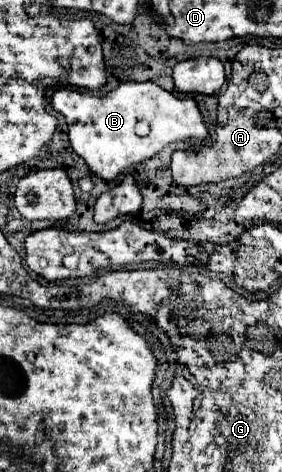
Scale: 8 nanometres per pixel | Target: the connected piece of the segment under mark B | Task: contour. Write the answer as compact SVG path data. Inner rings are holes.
M125 82L103 96L57 90L51 98L51 106L65 116L73 150L87 162L91 172L105 182L111 182L131 166L153 158L171 142L207 138L207 126L197 102L193 98L177 98L155 82ZM141 120L149 124L147 136L135 132L135 126Z

